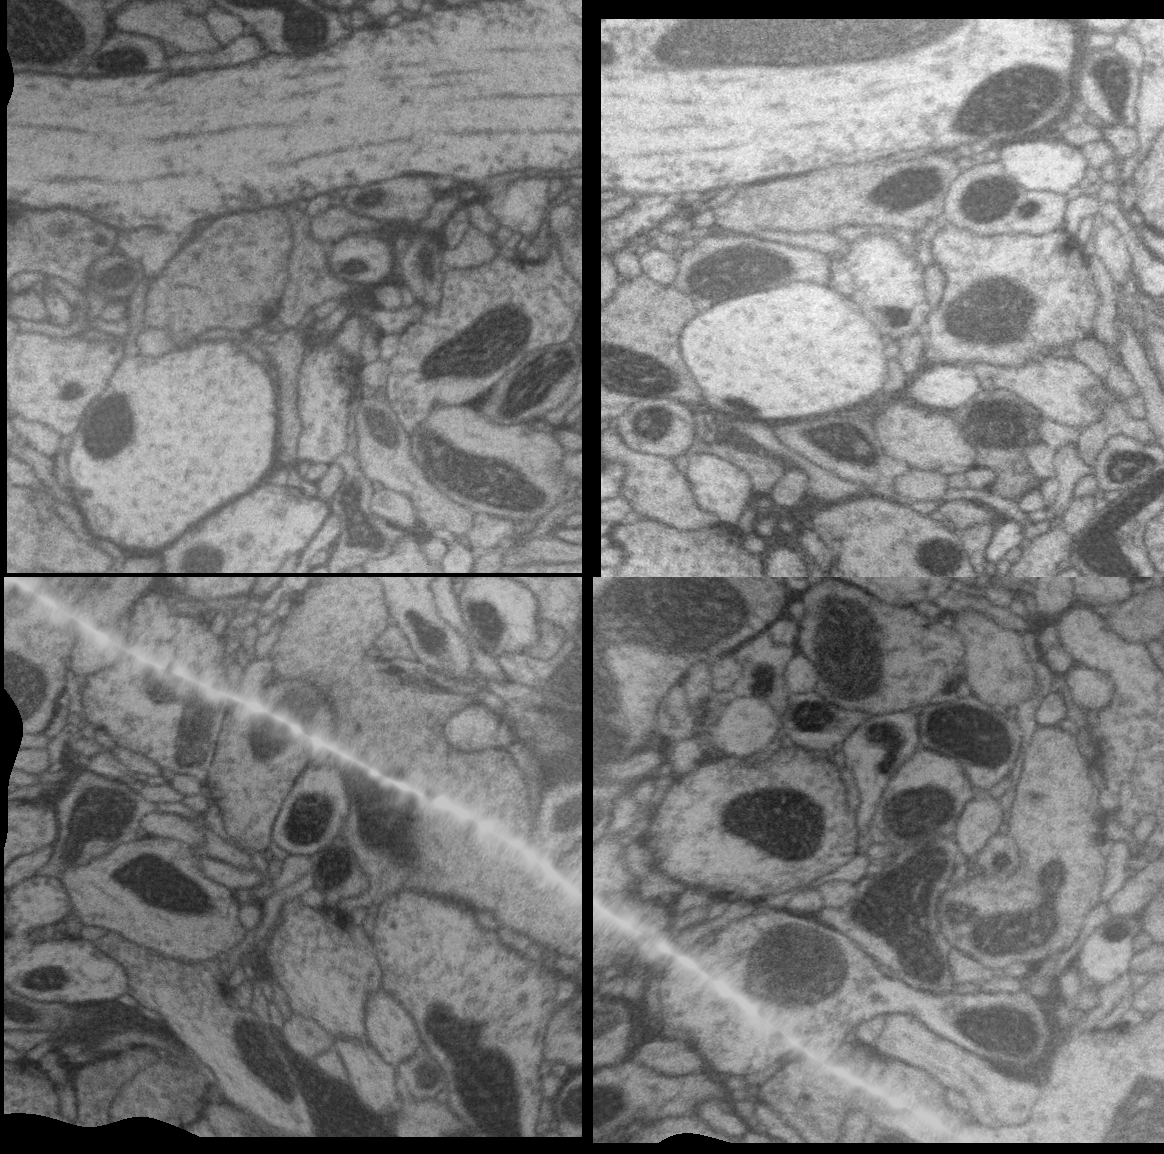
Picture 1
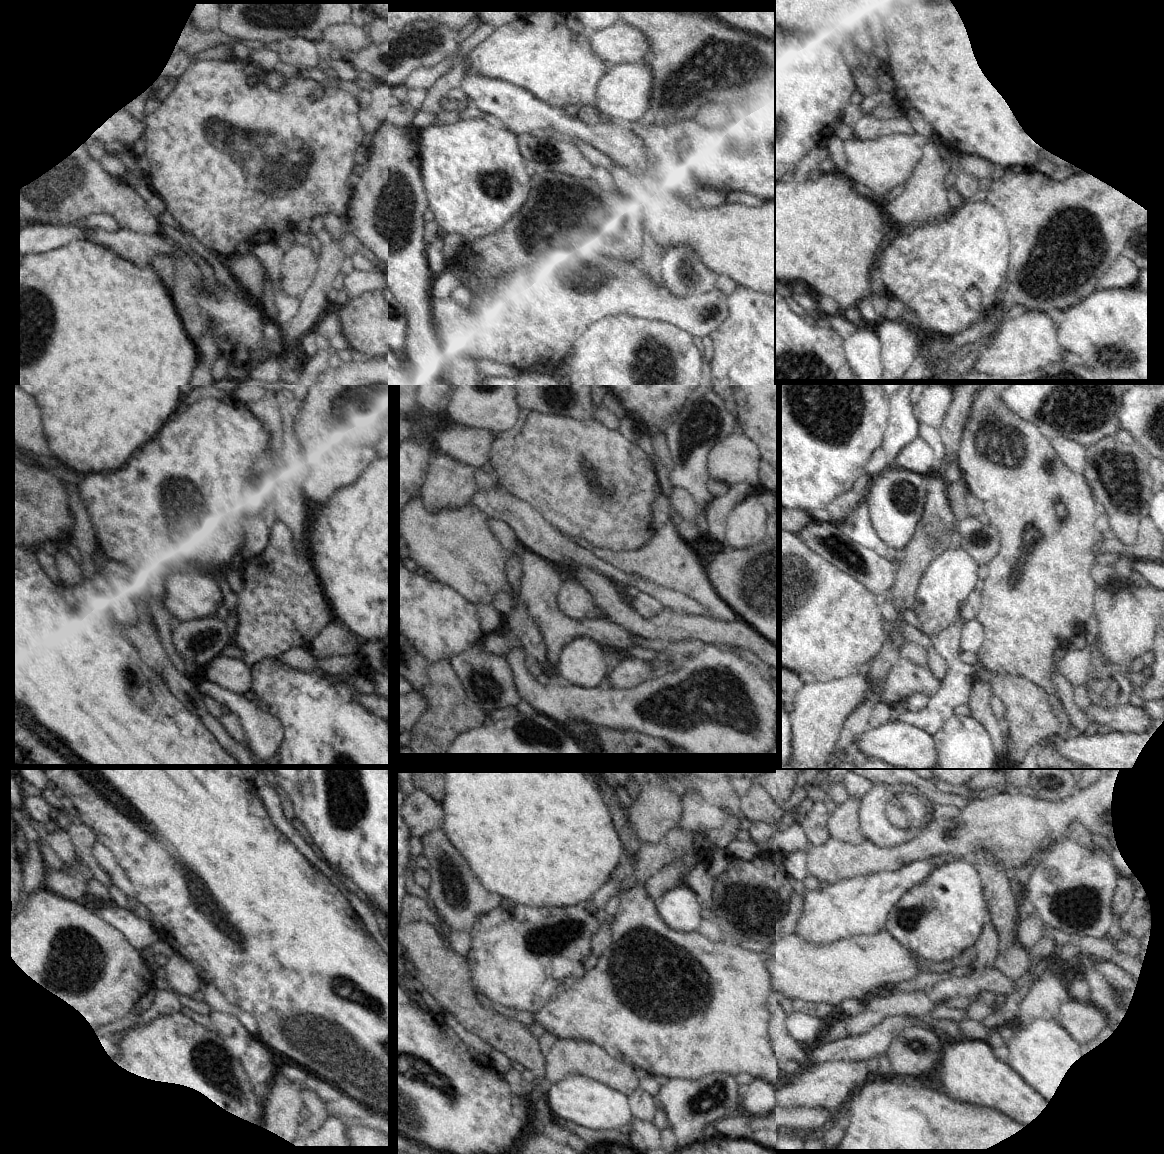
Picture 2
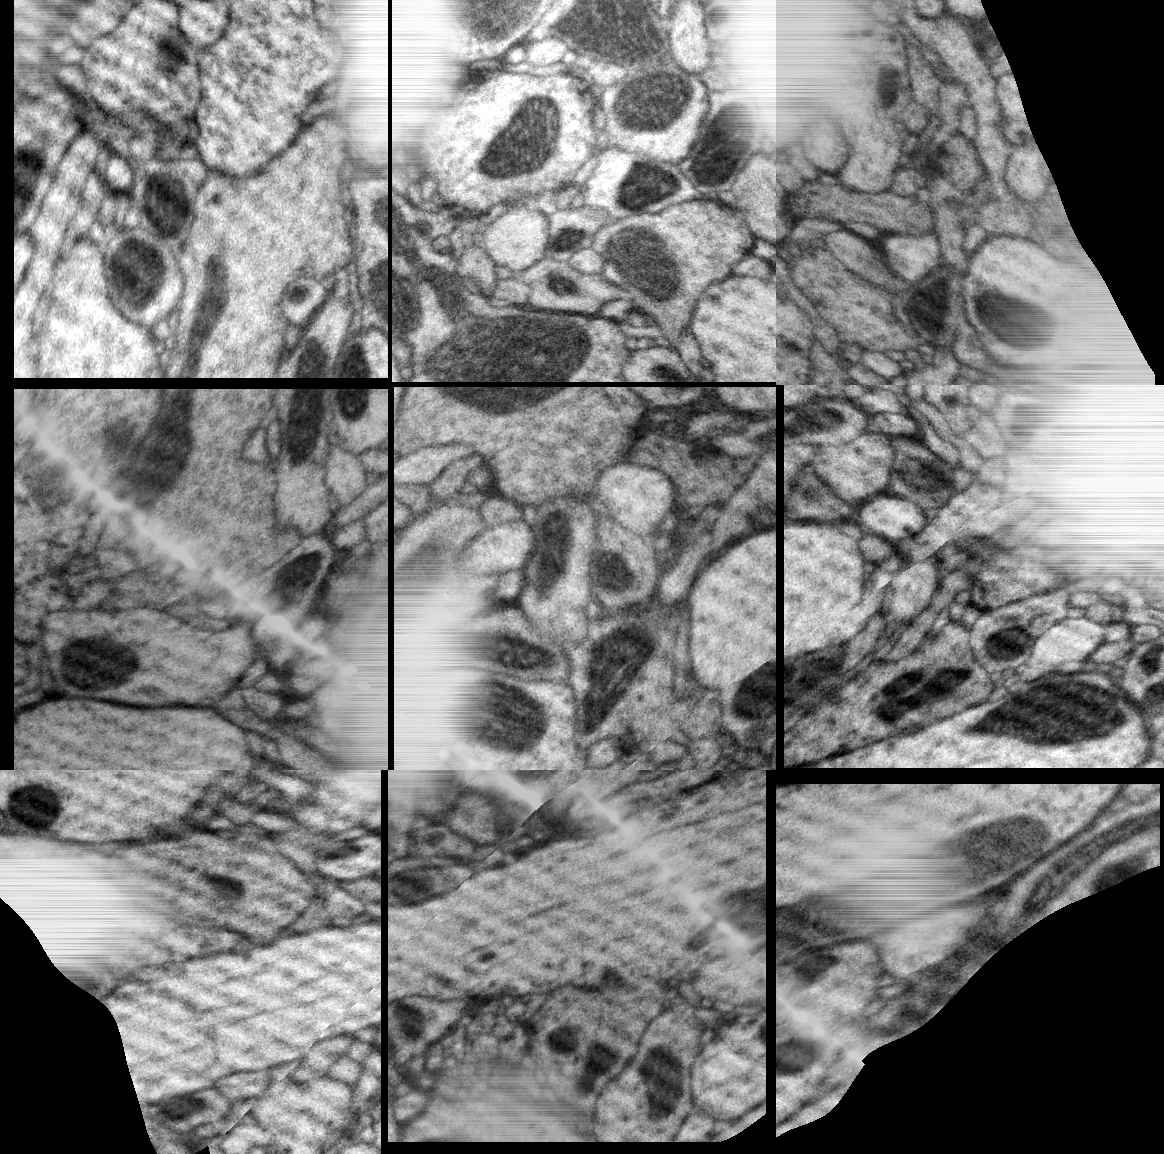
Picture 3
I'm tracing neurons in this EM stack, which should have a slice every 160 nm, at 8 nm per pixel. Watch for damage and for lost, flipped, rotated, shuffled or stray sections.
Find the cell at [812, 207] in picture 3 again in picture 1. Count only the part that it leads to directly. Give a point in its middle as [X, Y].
[1145, 616]

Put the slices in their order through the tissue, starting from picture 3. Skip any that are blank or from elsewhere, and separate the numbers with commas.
3, 1, 2

